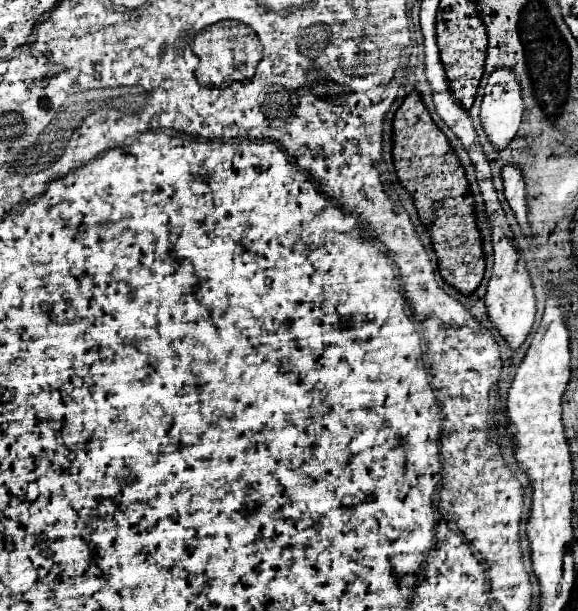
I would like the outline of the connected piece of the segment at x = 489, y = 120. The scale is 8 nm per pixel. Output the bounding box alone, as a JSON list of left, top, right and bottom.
[481,69,523,149]

